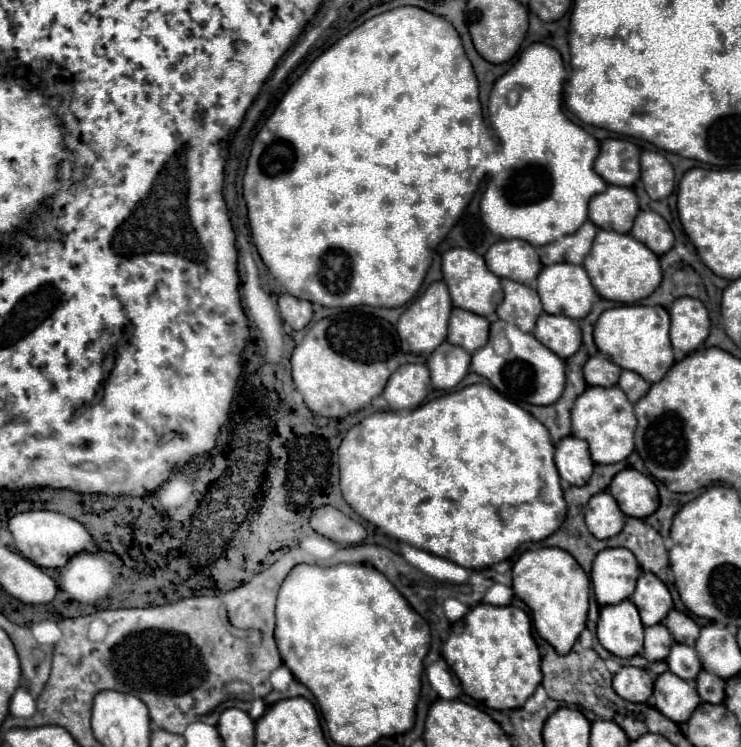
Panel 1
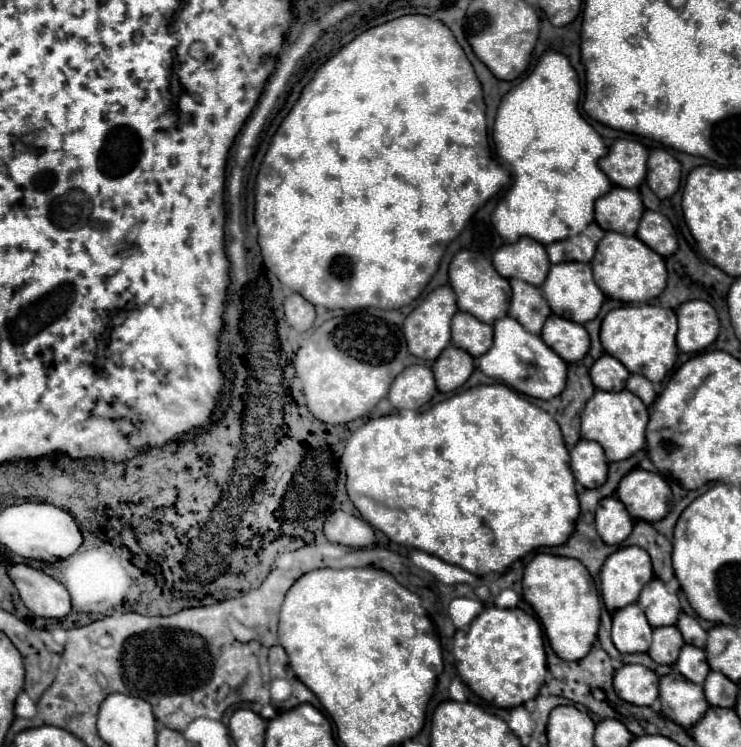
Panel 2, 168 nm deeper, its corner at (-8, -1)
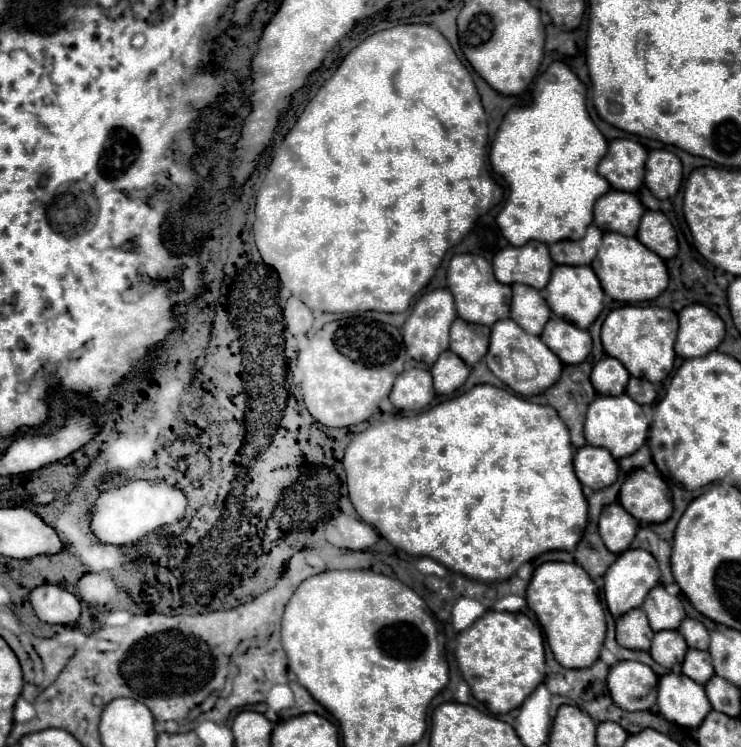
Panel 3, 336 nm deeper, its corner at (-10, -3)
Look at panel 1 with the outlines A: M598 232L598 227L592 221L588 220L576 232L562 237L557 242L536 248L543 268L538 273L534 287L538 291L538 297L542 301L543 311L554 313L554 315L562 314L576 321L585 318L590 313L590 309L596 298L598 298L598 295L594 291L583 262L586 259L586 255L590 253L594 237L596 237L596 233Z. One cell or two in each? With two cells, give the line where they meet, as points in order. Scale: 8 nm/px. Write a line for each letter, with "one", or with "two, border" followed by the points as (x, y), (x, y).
A: two, border (543, 265), (559, 261), (582, 265)

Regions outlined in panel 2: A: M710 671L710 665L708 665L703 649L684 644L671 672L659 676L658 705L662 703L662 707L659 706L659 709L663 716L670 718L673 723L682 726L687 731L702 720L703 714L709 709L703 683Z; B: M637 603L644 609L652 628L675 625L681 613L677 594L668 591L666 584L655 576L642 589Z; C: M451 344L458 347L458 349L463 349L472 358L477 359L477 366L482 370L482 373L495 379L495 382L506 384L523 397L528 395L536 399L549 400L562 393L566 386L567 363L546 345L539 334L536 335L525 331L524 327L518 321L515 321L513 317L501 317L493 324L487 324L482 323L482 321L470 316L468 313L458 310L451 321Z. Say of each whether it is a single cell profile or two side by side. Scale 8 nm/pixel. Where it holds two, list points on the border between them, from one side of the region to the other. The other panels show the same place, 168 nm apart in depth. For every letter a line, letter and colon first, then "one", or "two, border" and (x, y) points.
A: two, border (673, 669), (676, 669), (687, 679), (702, 684)
B: one
C: two, border (493, 324), (492, 342), (489, 348), (477, 359)

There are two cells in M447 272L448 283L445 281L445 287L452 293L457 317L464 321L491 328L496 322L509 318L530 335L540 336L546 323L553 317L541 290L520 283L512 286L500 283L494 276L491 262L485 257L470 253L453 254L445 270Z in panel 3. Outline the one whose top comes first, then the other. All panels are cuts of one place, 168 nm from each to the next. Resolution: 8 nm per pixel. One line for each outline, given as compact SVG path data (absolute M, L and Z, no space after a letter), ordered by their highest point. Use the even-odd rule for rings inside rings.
M453 254L449 266L448 283L445 287L450 290L455 302L457 317L491 328L496 322L509 318L513 291L510 285L500 283L494 276L493 266L489 260L477 254Z
M516 283L513 291L509 319L520 325L530 335L540 336L553 313L546 303L541 290Z

